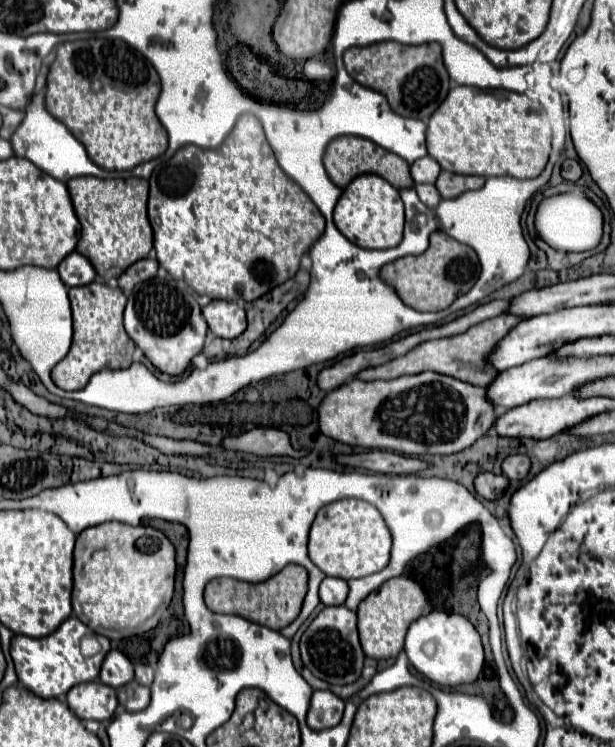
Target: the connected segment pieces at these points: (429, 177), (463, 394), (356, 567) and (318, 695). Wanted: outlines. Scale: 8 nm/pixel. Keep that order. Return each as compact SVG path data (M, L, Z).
M422 157L422 159L418 159L416 163L412 163L412 167L410 167L410 173L412 173L412 179L416 181L416 183L434 183L436 179L438 179L438 175L440 175L440 165L436 163L436 159L432 159L432 157Z
M424 371L392 381L350 381L330 391L320 409L320 431L346 445L386 449L402 455L450 455L484 437L496 421L486 387Z
M342 499L322 507L310 529L310 559L330 577L360 579L382 571L390 561L392 535L380 511L360 499Z
M314 691L312 703L308 709L308 727L328 729L336 727L344 713L344 699L332 691Z

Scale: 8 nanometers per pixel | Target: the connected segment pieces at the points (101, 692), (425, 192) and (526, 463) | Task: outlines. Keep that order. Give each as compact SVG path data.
M102 681L92 683L80 683L68 691L66 701L70 709L80 719L94 719L94 721L108 721L112 719L118 699L116 689L104 685Z
M416 185L416 193L418 193L420 201L426 203L430 209L434 209L440 203L440 199L442 199L434 185Z
M510 455L502 463L502 471L510 481L522 481L530 471L530 459L526 455Z

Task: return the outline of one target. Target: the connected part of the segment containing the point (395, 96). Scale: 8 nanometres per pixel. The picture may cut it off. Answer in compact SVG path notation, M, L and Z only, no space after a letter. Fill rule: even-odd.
M382 41L366 47L350 47L344 53L344 65L358 83L382 93L388 99L392 111L402 117L428 121L446 99L450 89L450 77L442 63L442 49L438 43L414 47L396 41Z

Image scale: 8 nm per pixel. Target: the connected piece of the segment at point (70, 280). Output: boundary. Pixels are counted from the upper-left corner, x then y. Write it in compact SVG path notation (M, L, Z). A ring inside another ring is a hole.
M70 253L64 263L60 263L58 273L62 277L62 281L68 287L78 287L78 285L90 285L96 279L96 269L92 267L92 263L80 255L80 253Z

